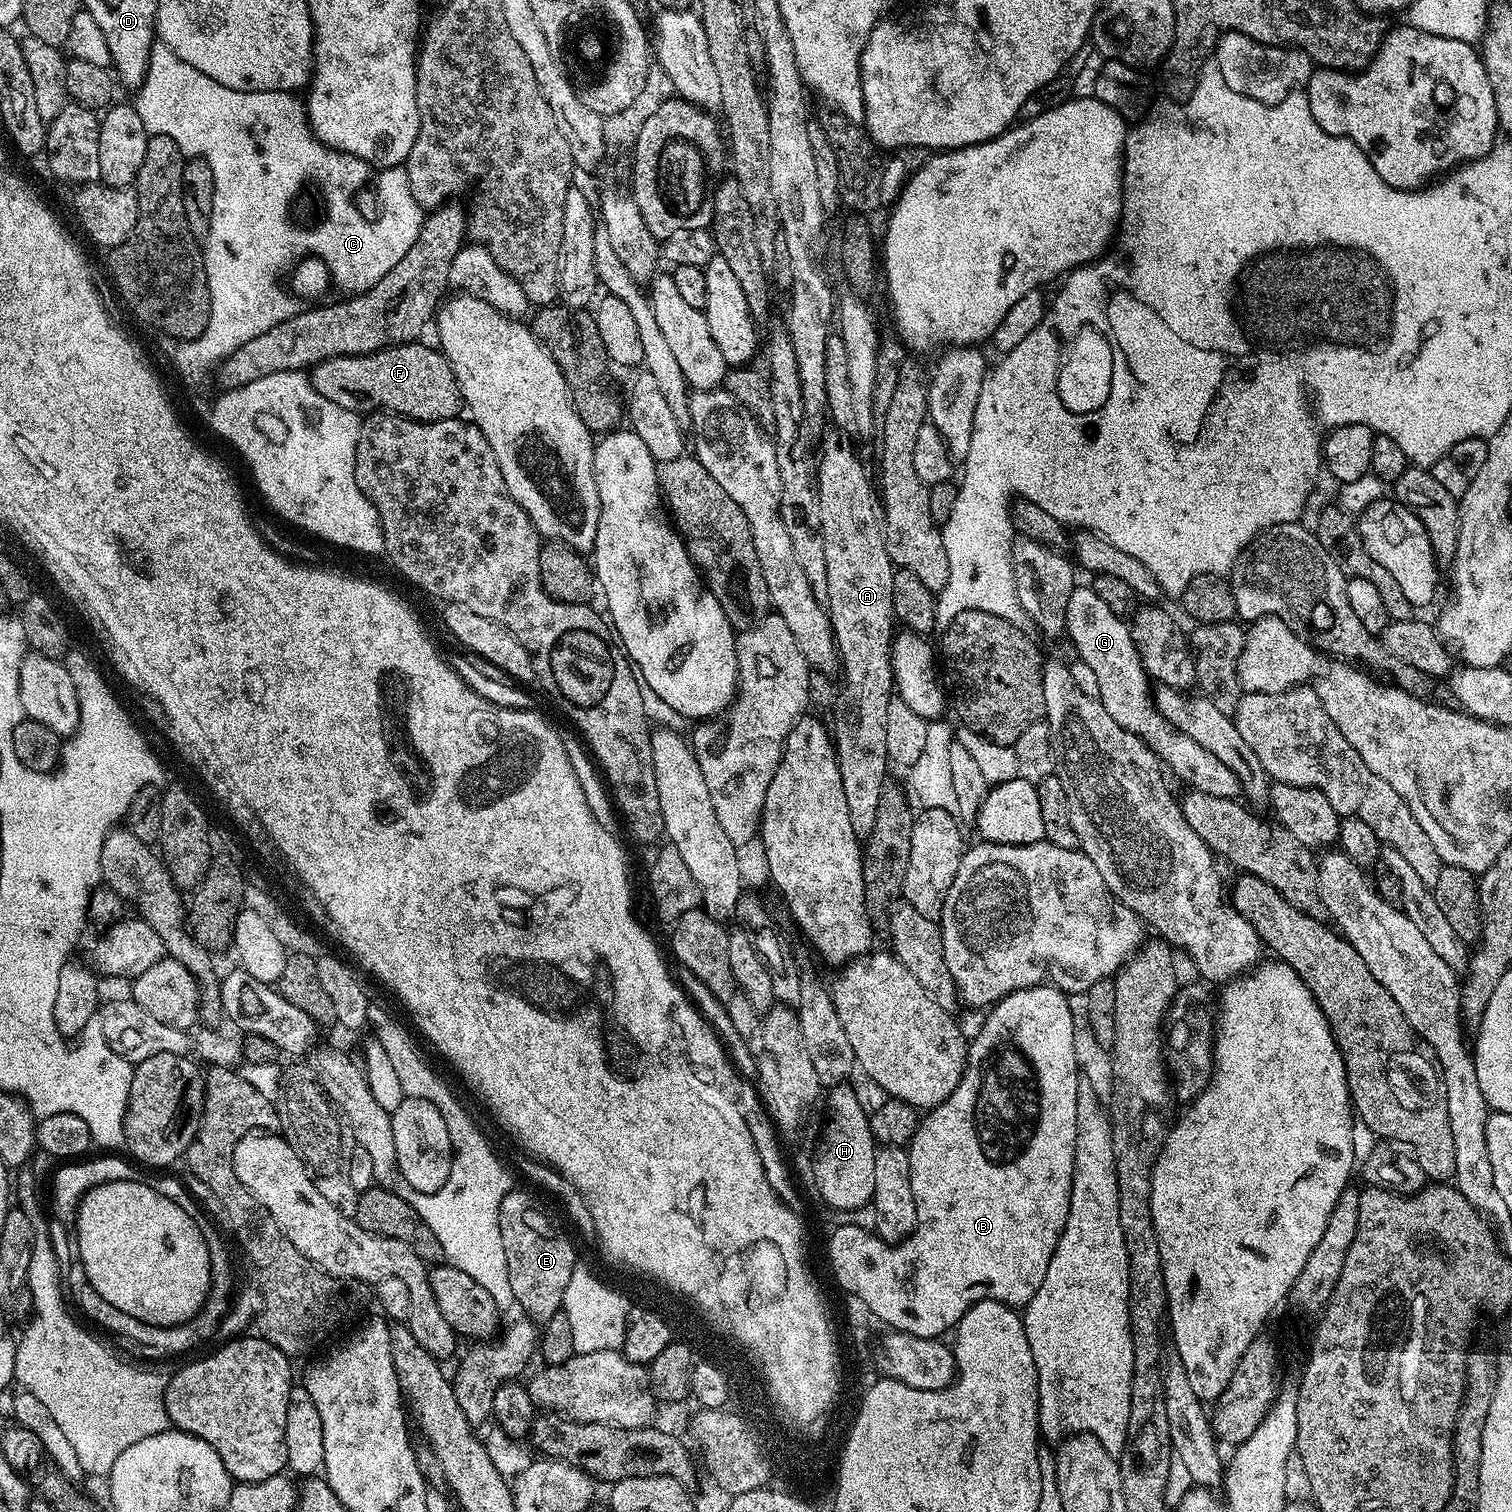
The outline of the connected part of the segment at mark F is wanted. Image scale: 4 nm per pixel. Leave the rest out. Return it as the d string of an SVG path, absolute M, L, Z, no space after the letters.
M424 342L397 344L383 348L381 352L371 352L365 356L335 356L326 362L316 364L310 370L314 390L330 402L357 414L388 413L406 416L410 420L450 420L461 415L462 401L460 387L454 378L454 370L444 353L435 347L427 348Z

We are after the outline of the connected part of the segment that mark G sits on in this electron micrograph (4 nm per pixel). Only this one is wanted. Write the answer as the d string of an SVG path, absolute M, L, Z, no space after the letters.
M1090 586L1073 588L1070 594L1070 602L1066 606L1066 622L1064 626L1067 639L1072 639L1073 646L1080 651L1077 652L1079 659L1085 660L1090 666L1090 670L1094 670L1094 675L1098 678L1100 705L1104 707L1106 714L1110 714L1110 718L1114 718L1114 722L1118 722L1118 726L1122 726L1127 732L1137 736L1156 755L1161 765L1171 775L1173 772L1182 783L1189 784L1187 787L1191 791L1210 794L1214 798L1226 798L1227 800L1237 799L1241 795L1241 784L1238 778L1235 777L1233 770L1230 770L1214 754L1203 749L1189 734L1184 734L1182 730L1176 729L1157 710L1153 700L1154 688L1150 683L1148 671L1140 660L1136 643L1132 637L1131 627L1123 617L1116 615L1113 610L1110 610L1110 607L1106 606L1106 603Z

